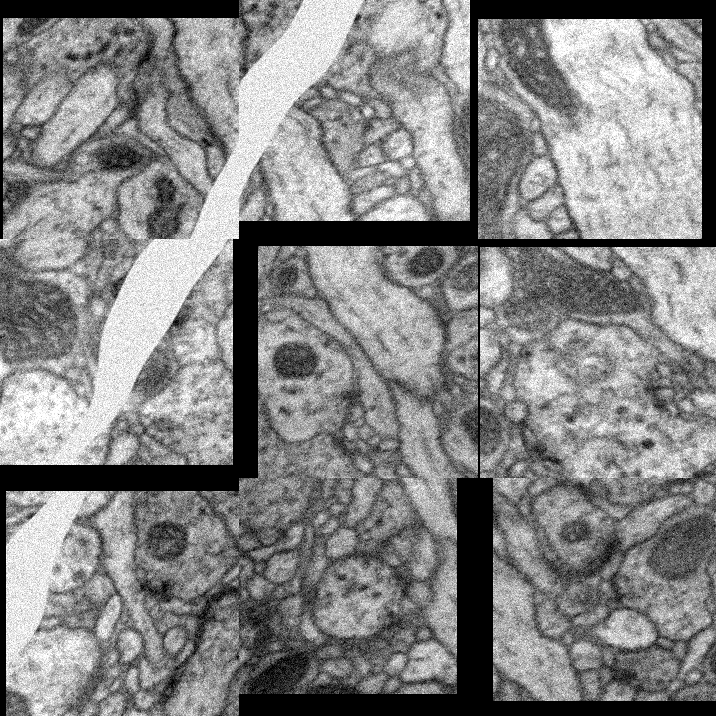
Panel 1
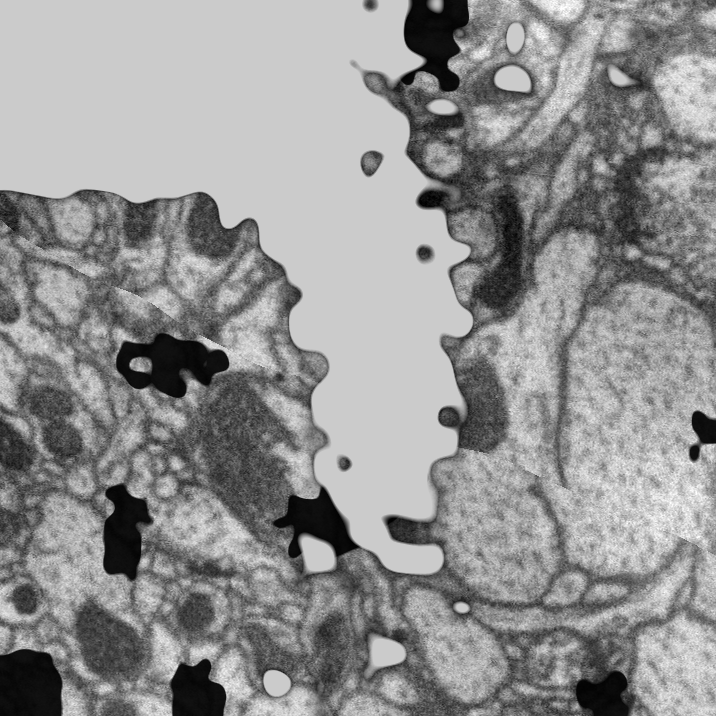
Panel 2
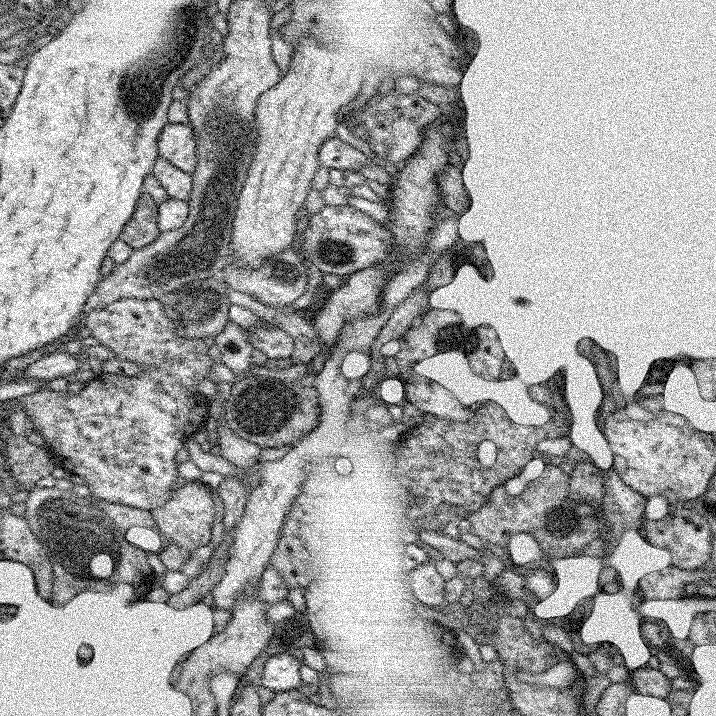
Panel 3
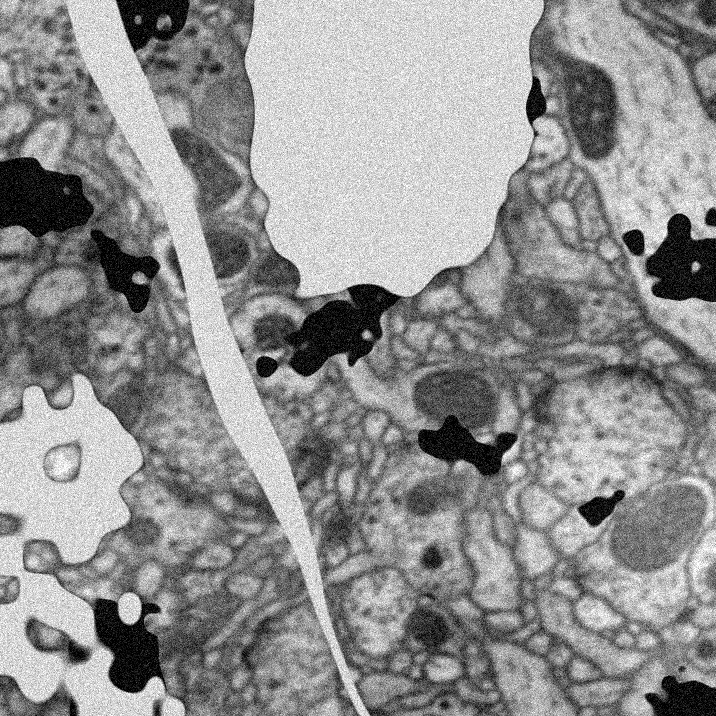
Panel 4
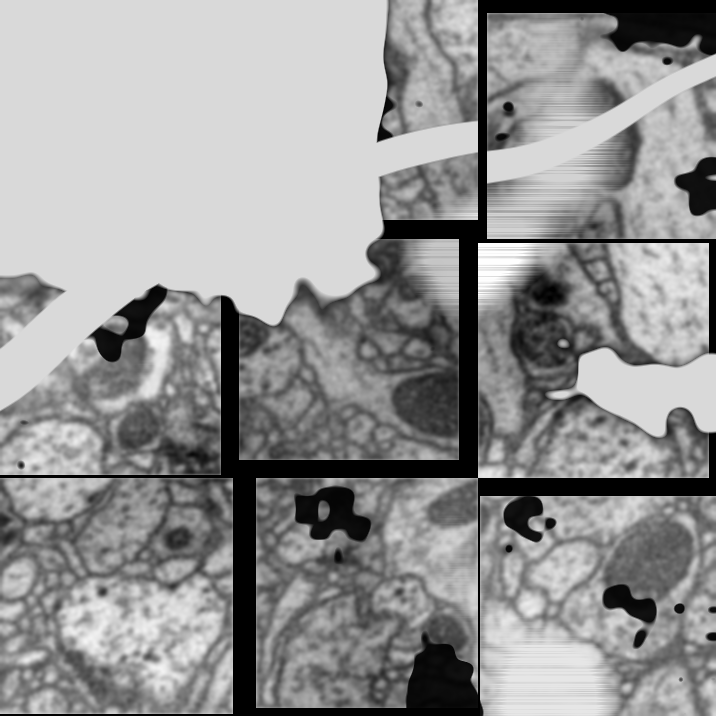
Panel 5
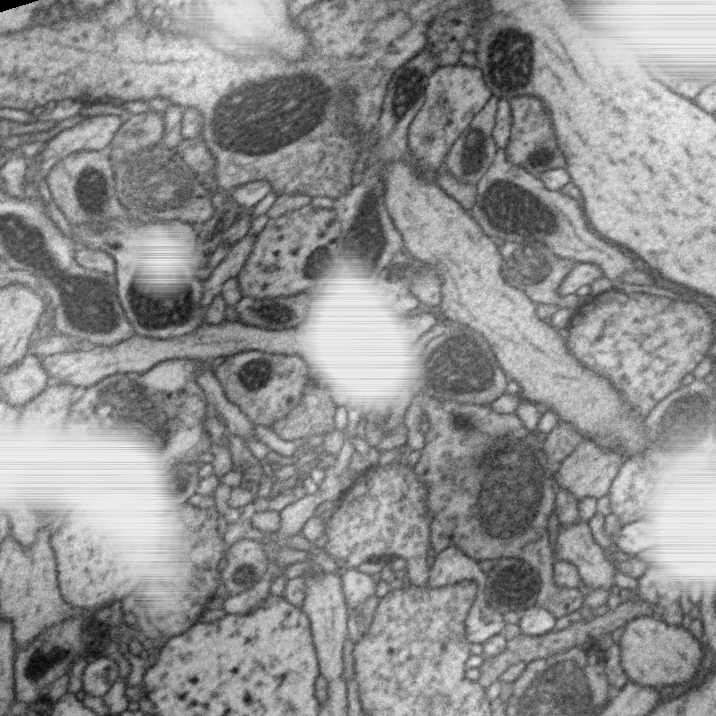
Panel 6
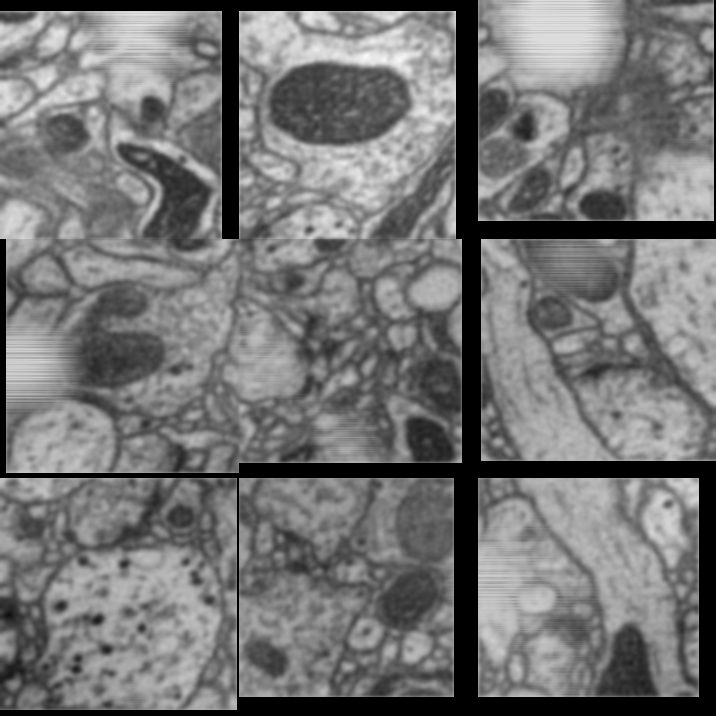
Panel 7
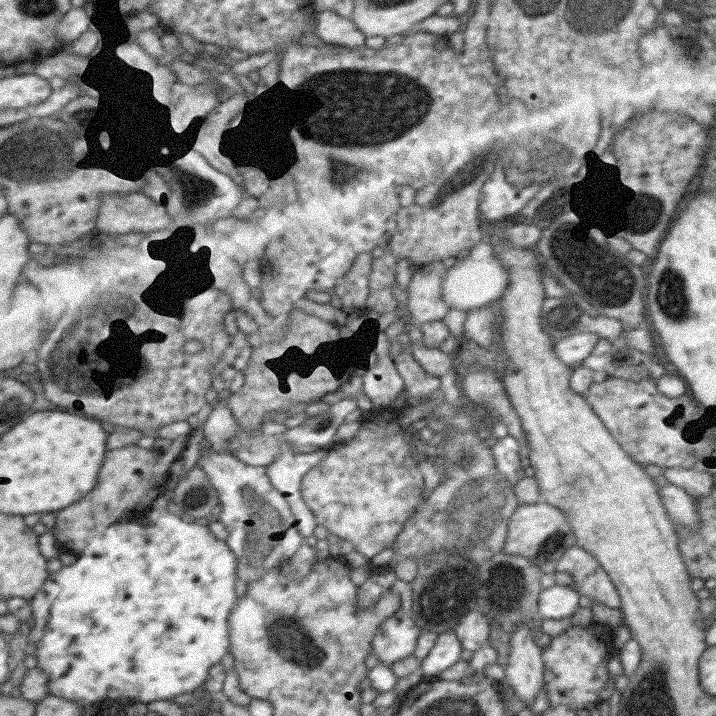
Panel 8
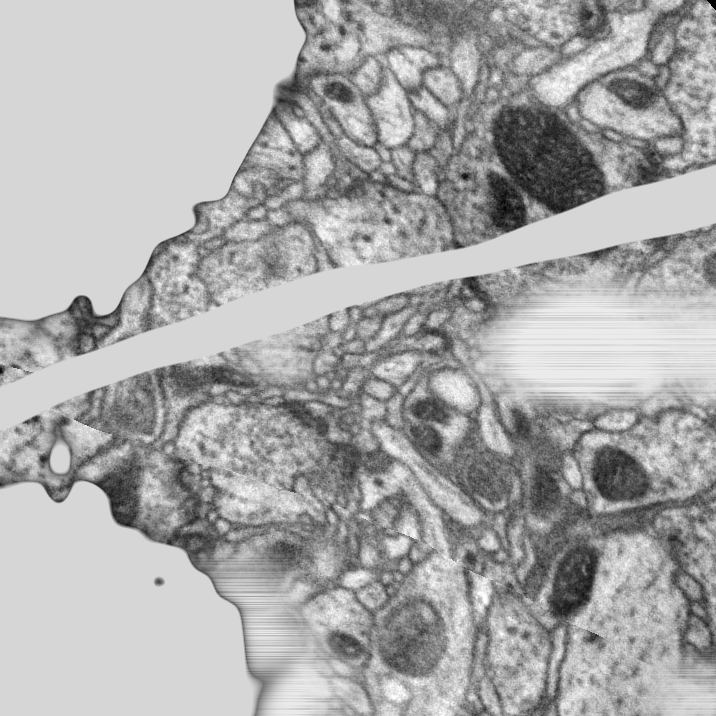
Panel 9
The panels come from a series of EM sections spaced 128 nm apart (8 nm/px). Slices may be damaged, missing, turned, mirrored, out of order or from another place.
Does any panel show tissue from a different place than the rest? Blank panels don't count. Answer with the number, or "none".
2

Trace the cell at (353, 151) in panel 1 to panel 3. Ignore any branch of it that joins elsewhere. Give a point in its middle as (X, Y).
(396, 124)

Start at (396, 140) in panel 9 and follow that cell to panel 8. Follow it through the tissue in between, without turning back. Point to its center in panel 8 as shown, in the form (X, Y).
(200, 194)

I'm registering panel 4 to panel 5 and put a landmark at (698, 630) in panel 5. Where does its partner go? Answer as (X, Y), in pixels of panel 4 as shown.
(708, 586)

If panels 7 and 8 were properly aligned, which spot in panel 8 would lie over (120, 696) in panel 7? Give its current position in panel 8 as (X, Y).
(129, 676)

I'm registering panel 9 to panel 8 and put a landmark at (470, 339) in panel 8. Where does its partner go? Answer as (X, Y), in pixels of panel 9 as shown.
(404, 424)

